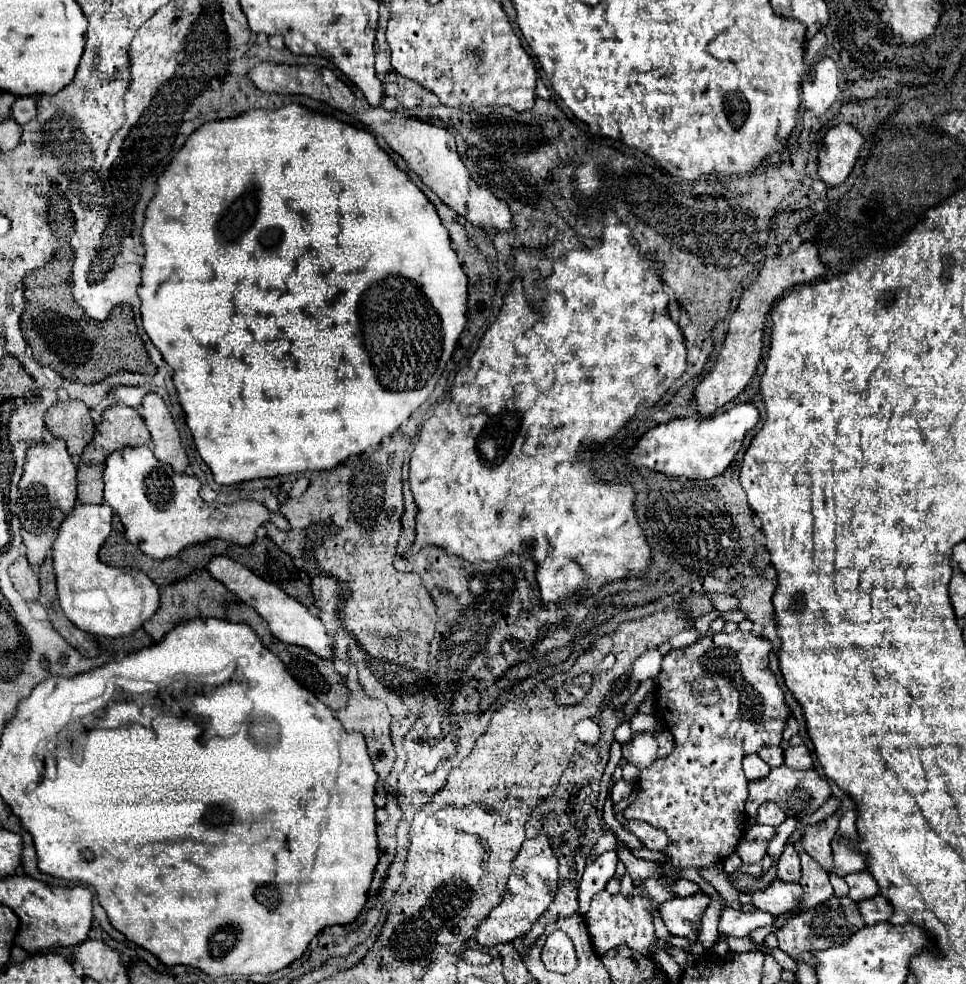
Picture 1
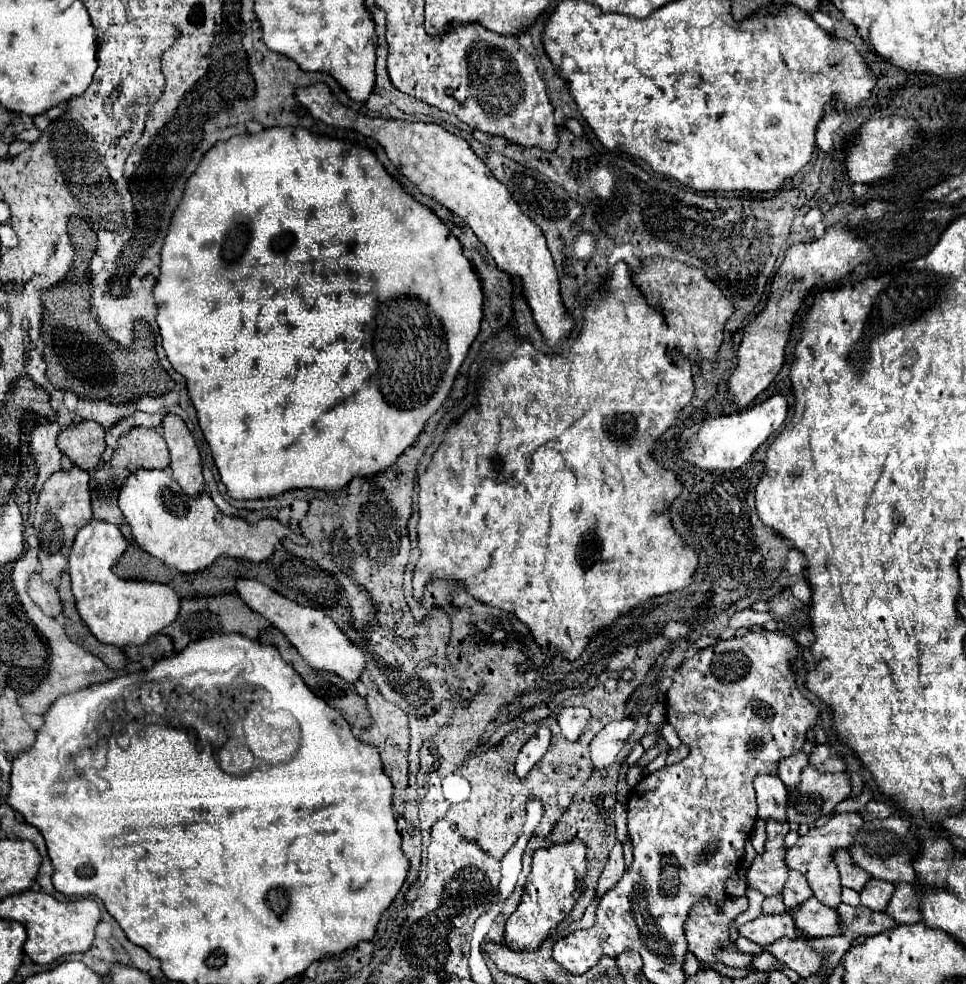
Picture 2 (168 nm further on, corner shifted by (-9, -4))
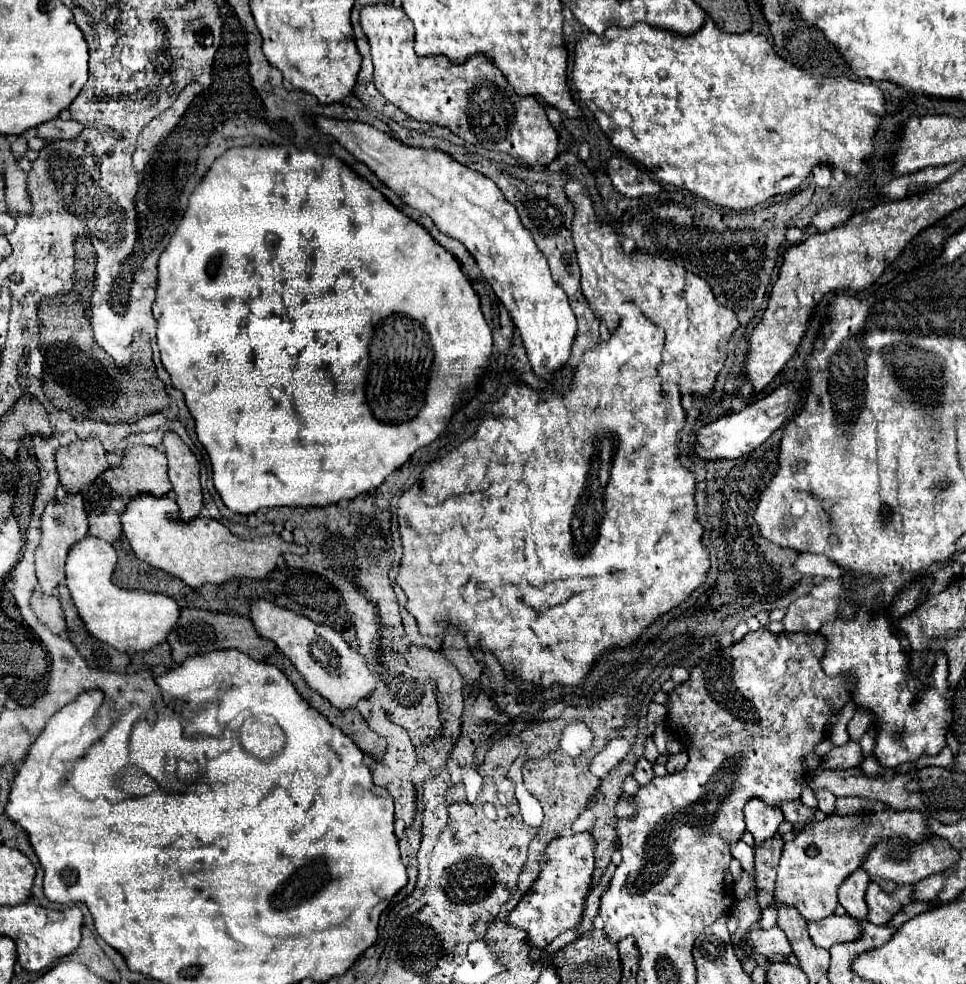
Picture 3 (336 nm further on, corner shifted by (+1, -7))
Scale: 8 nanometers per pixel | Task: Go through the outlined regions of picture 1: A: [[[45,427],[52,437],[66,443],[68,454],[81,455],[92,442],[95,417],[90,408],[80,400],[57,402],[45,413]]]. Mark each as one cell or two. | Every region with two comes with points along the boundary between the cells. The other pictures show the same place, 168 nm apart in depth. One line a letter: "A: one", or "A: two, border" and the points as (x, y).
A: one

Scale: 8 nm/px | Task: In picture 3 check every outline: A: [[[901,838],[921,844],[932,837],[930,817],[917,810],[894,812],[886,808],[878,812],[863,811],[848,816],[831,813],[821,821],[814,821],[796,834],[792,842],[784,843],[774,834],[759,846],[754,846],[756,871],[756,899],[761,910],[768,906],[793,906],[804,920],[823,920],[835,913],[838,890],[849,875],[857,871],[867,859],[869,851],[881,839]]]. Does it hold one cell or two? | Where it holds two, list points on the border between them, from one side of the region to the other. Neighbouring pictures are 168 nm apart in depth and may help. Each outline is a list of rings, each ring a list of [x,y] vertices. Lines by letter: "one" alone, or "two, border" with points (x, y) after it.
A: two, border (784, 843), (776, 866), (772, 895), (773, 904)

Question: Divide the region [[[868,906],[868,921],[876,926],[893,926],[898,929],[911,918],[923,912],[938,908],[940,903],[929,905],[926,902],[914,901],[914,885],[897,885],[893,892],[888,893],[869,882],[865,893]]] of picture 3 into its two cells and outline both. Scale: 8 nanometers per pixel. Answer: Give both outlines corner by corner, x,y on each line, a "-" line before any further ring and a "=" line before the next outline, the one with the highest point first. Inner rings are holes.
870,881
865,901
868,906
868,921
876,926
885,926
899,913
902,906
914,901
914,885
897,885
893,892
888,893
=
922,901
910,902
910,904
901,907
899,913
897,913
894,918
888,922
888,926
897,927
899,929
903,924
905,924
905,922
911,920
911,918
914,918
923,912
938,908
939,906
940,903
929,905
928,903

